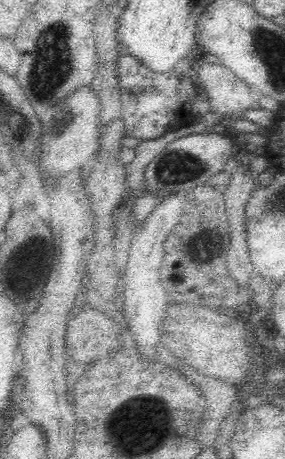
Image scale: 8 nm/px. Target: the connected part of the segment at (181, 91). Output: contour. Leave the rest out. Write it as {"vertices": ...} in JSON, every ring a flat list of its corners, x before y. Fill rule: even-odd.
{"vertices":[[121,54,116,61,122,111,120,118,125,123,125,136,151,140,163,136,171,124,187,126,195,120,191,105,197,101,195,86,188,77,179,78,174,71,153,73,133,56]]}

